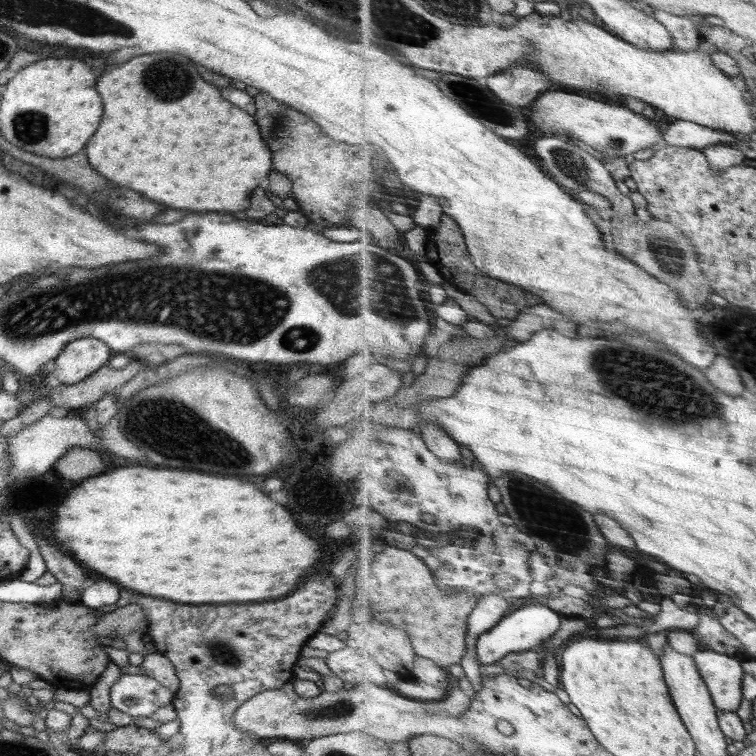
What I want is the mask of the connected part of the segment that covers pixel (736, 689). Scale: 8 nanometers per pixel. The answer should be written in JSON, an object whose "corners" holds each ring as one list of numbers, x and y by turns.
{"corners":[[706,649,694,655,720,710,736,712,745,698,744,662,736,657]]}

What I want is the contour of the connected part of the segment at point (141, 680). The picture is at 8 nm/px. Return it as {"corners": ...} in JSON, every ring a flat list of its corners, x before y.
{"corners":[[121,673,110,688,110,704,136,720,152,716,161,706,168,706,173,695,171,690,149,676]]}

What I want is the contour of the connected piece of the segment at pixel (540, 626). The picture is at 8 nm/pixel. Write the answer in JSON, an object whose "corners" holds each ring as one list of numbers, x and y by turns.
{"corners":[[534,604,534,606,526,606,518,612,504,617,501,624,485,632,478,639,478,656,483,666,493,665,506,658,513,652,524,652,525,650,538,649,538,646,544,644,546,640,550,640,562,626,563,614,554,612,548,606,542,604]]}

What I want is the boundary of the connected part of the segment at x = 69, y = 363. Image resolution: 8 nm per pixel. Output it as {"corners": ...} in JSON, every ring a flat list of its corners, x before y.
{"corners":[[91,337,70,342,54,359,54,376,60,383,76,384,107,365,114,351]]}

